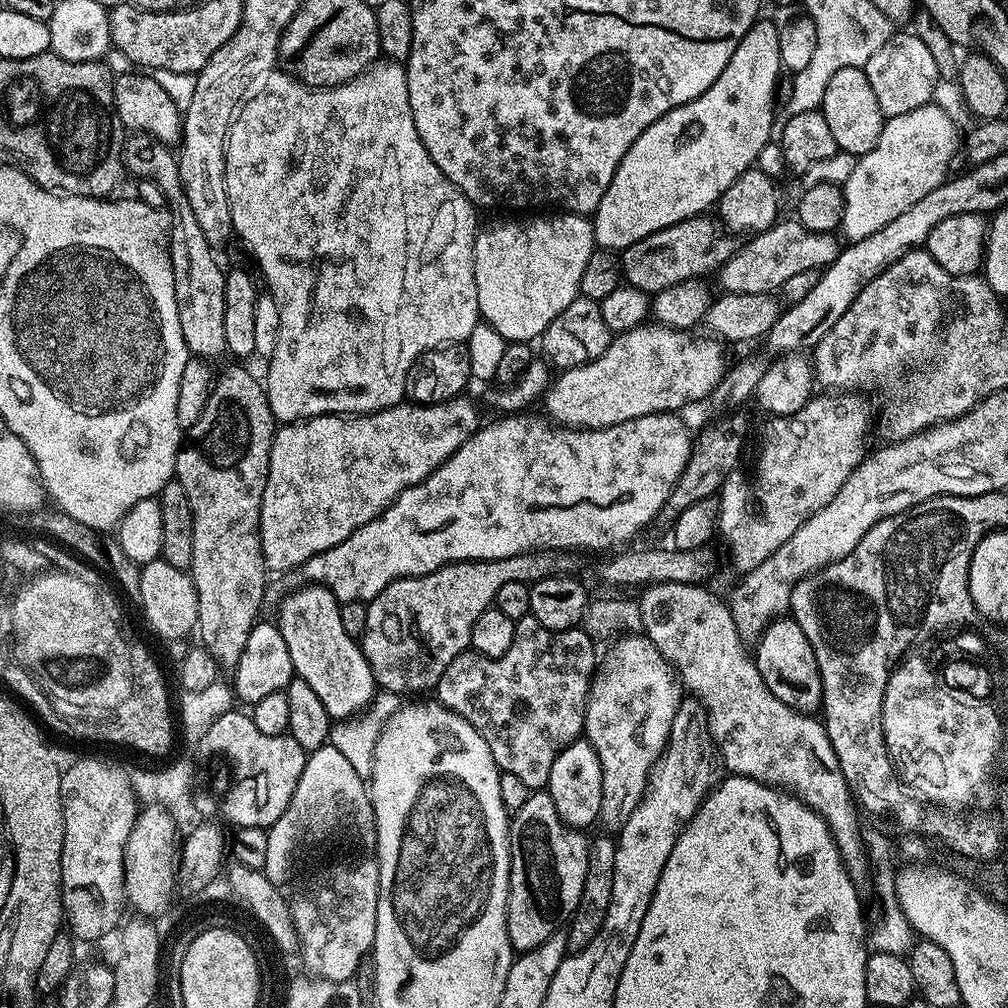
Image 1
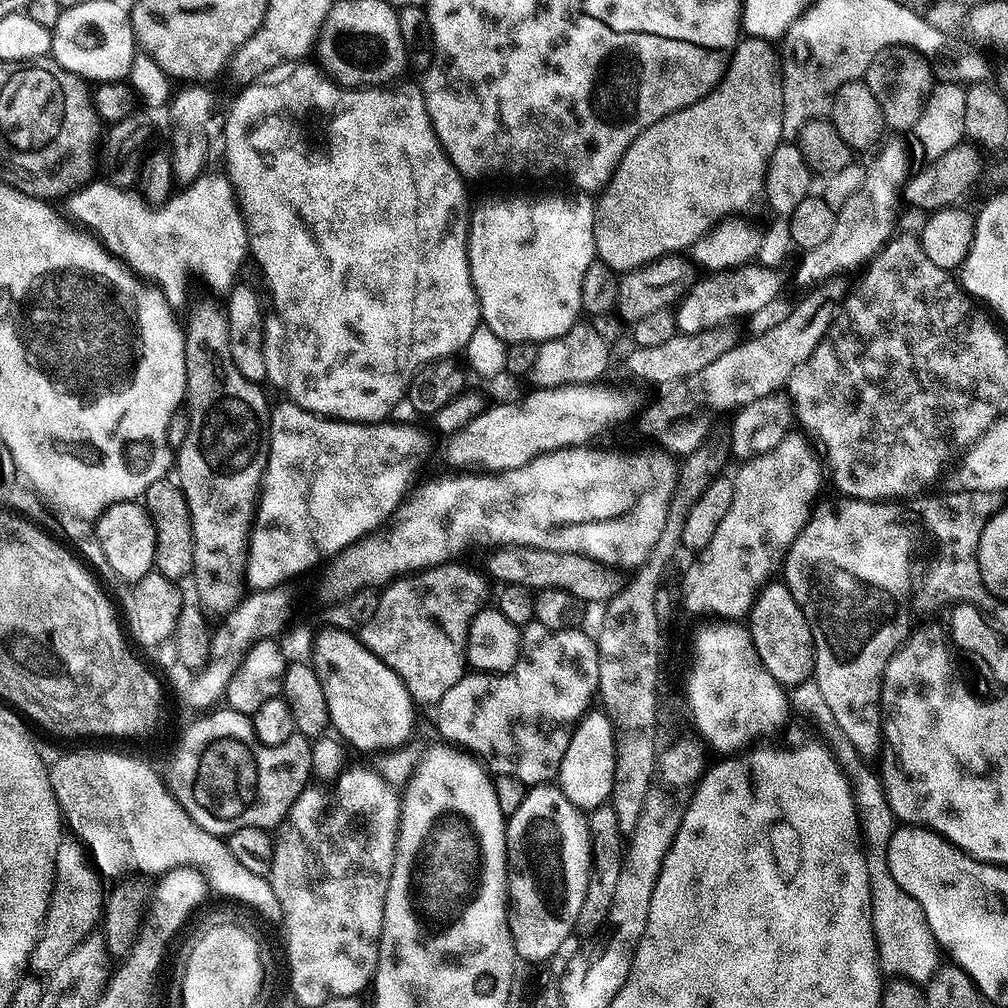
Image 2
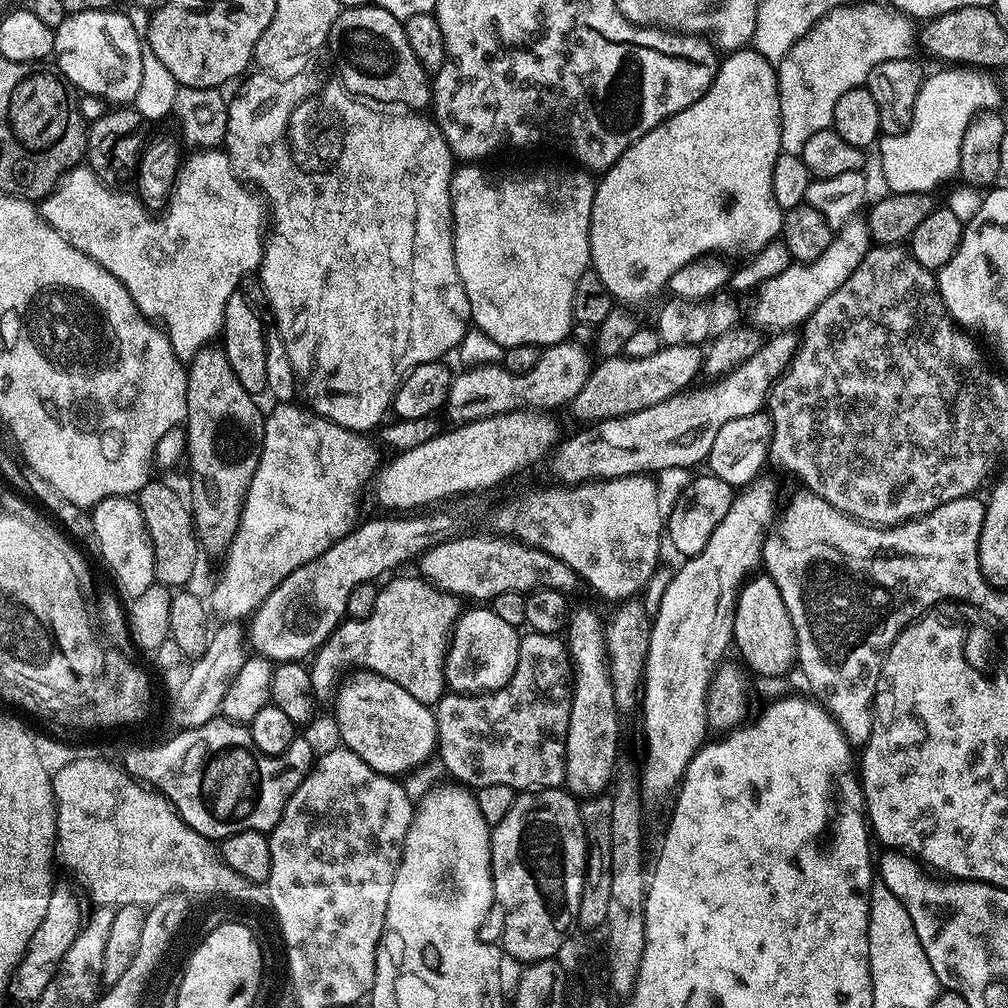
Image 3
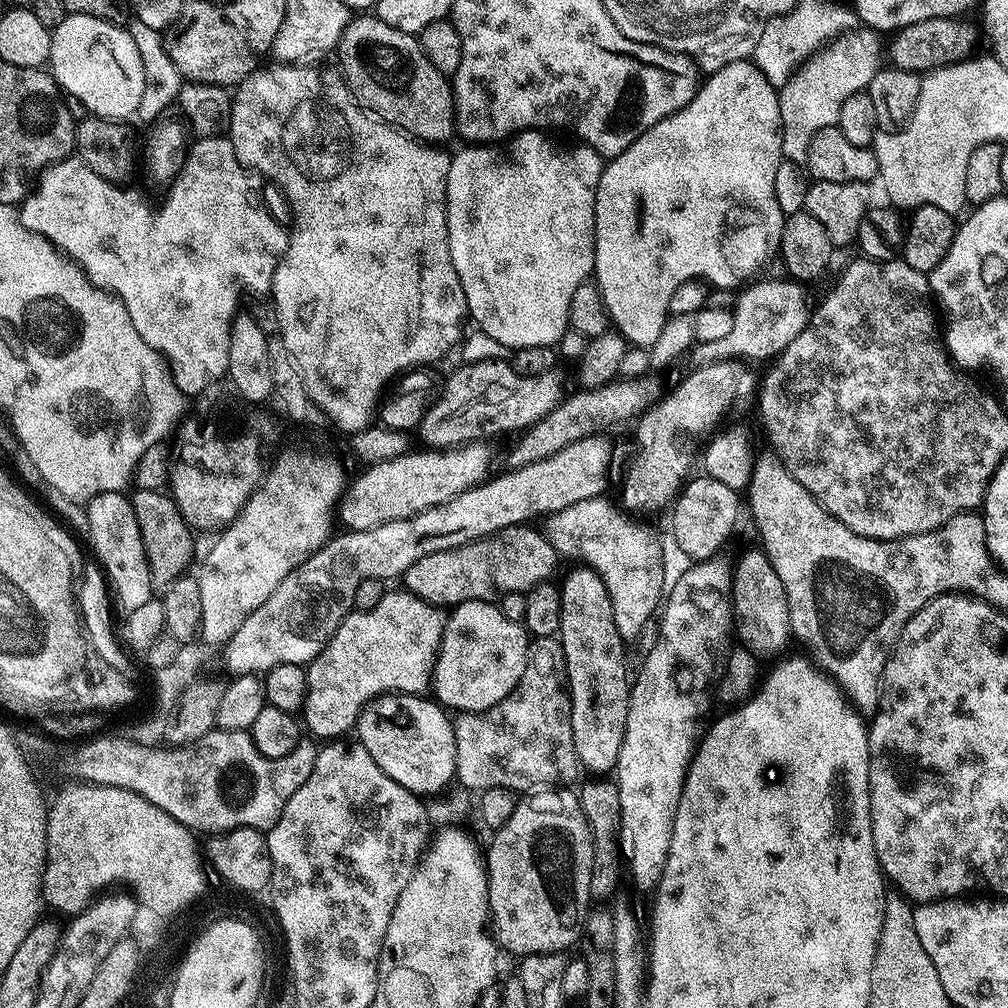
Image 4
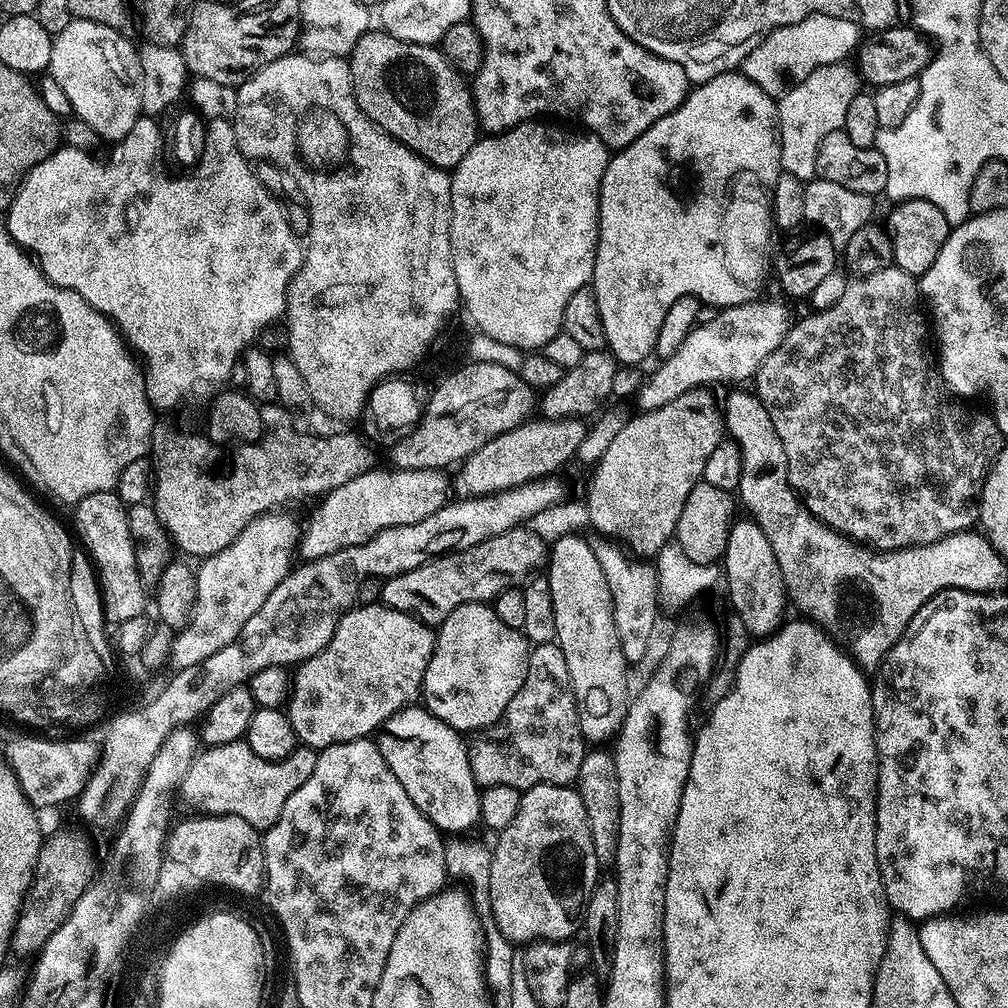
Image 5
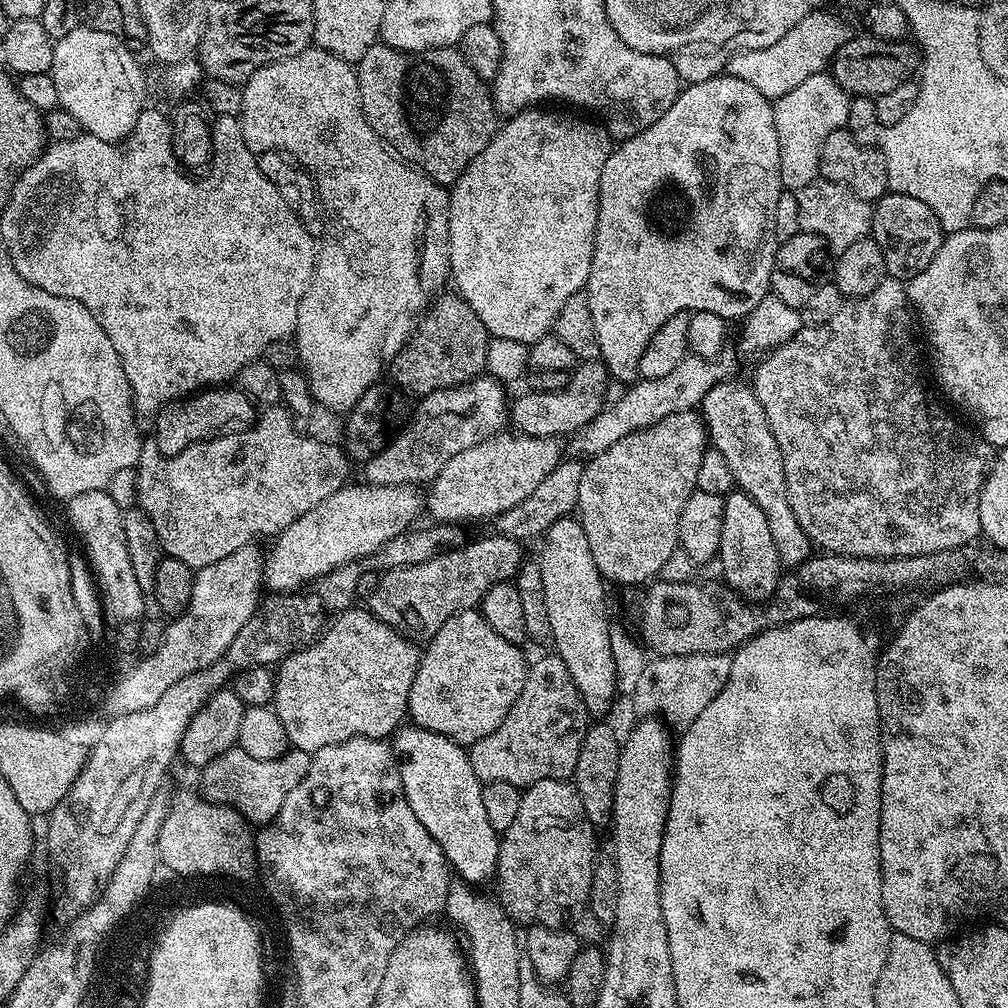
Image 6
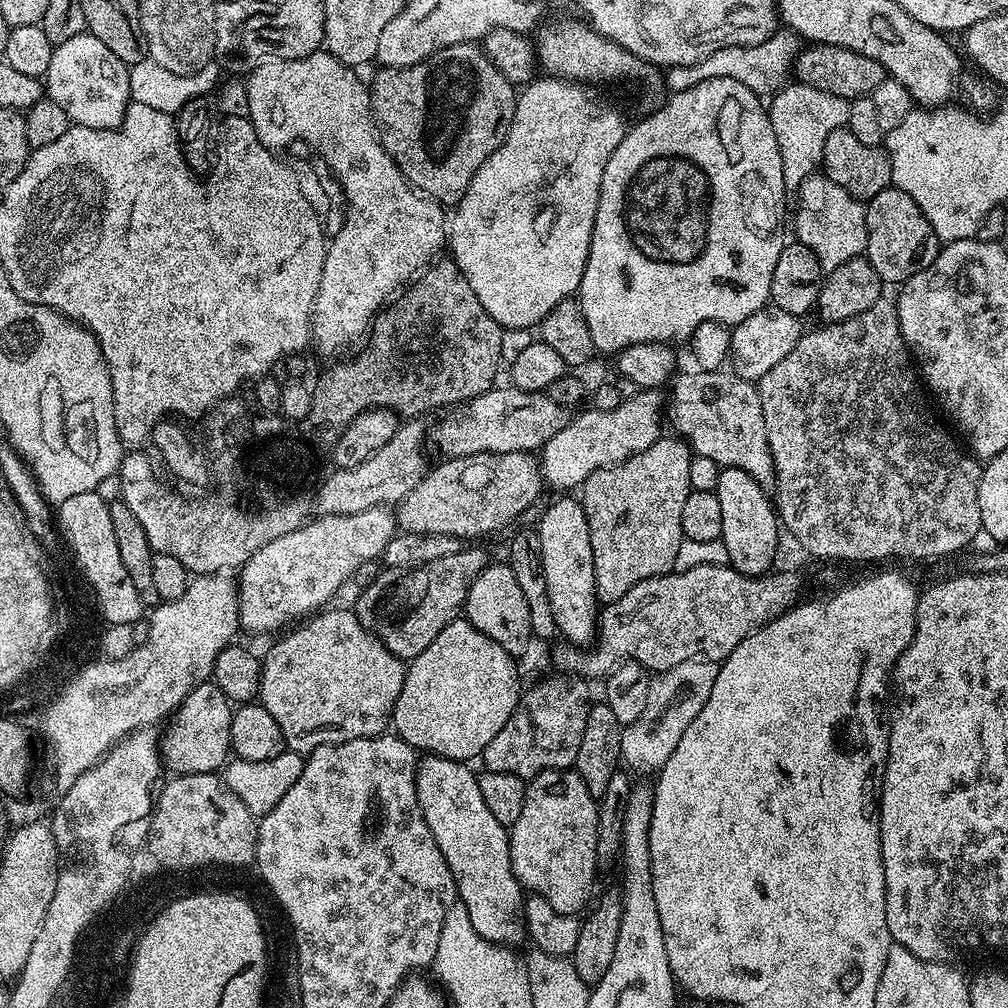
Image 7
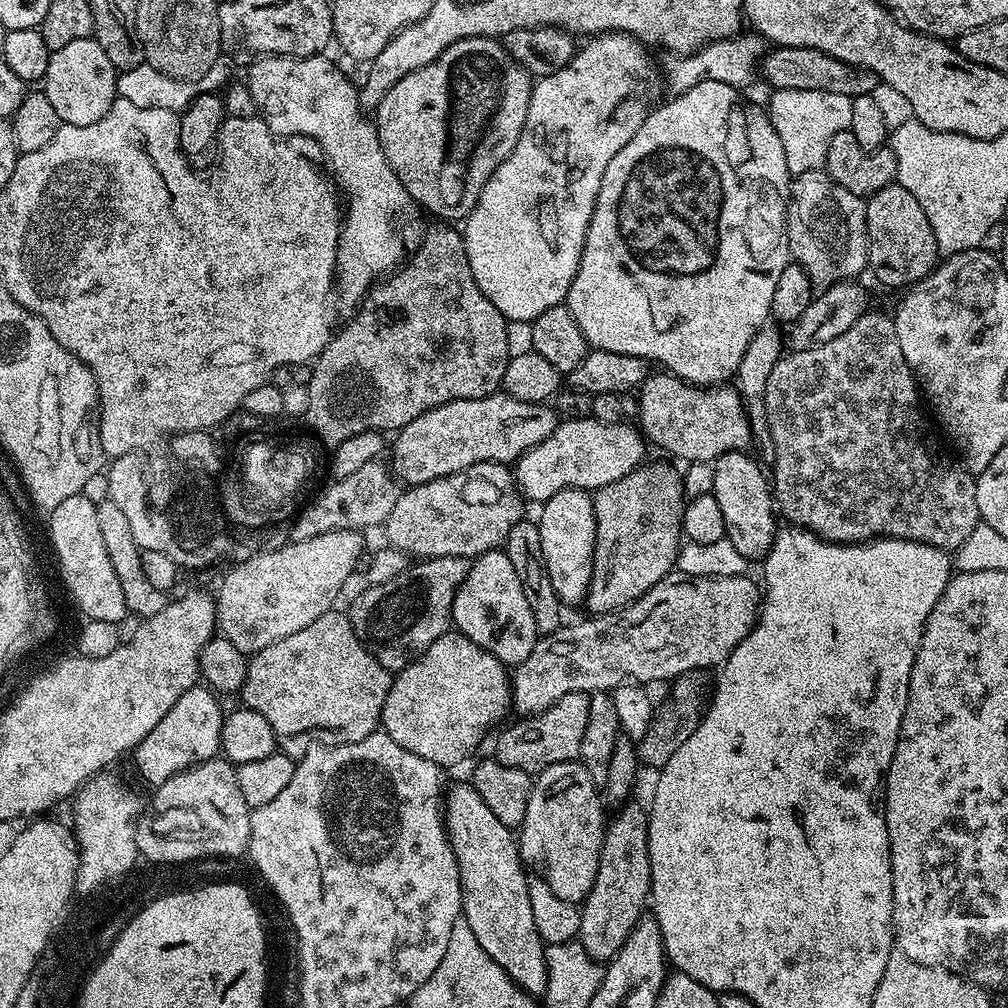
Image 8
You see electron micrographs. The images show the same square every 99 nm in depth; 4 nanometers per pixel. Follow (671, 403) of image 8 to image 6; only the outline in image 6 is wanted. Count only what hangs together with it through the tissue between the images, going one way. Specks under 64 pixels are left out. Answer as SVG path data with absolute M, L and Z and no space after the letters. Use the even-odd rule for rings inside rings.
M728 378L714 385L702 397L702 405L708 415L715 443L722 445L734 466L735 491L758 510L762 524L770 534L770 542L774 542L778 562L782 566L795 566L804 564L812 556L821 555L822 549L818 542L805 534L787 501L788 488L784 485L786 462L779 453L770 422L766 422L766 410L762 410L762 402L758 402L754 390L750 390L743 379Z

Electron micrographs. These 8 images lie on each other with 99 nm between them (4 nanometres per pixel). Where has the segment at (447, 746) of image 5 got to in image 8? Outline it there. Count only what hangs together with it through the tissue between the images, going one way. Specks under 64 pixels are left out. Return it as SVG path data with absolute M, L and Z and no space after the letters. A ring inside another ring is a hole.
M471 783L456 784L452 789L446 792L446 807L442 812L442 819L446 825L448 840L452 843L452 849L456 855L458 862L458 874L460 875L460 887L462 888L462 919L468 923L470 930L474 930L474 938L478 938L478 946L482 946L482 950L486 950L486 954L490 954L490 958L494 958L494 962L498 962L498 966L502 966L502 970L506 970L506 974L510 974L510 978L533 998L543 997L546 990L546 982L548 981L548 971L546 970L546 958L544 957L544 949L546 947L544 940L538 934L538 930L534 926L534 910L530 910L530 894L528 893L529 877L524 876L526 873L525 865L520 859L520 850L518 847L517 837L514 835L513 829L502 826L502 822L498 822L498 818L494 818L493 812L486 807L486 802L482 802L482 798L478 798L478 790L472 788Z

